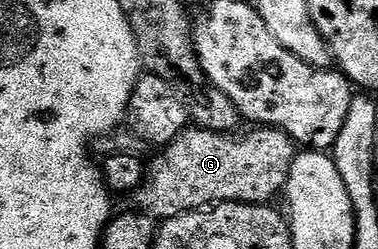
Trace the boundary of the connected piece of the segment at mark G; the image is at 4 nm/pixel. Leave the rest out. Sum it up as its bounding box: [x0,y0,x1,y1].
[133,127,297,219]

